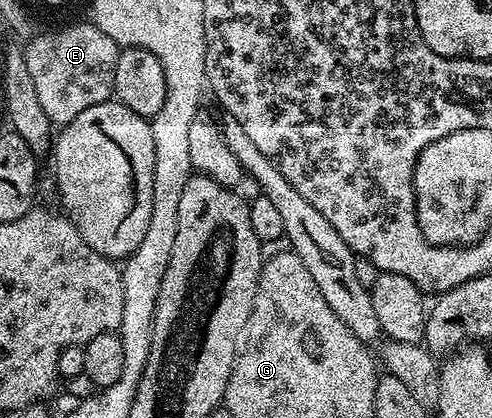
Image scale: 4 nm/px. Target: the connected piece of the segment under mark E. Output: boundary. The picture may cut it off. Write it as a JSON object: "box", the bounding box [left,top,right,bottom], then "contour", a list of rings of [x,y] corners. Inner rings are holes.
{"box":[22,21,121,128],"contour":[[[91,21],[76,22],[61,30],[44,30],[29,39],[22,51],[38,101],[57,127],[62,128],[74,120],[78,112],[86,112],[86,108],[94,108],[94,104],[102,104],[113,97],[114,68],[121,47]]]}

